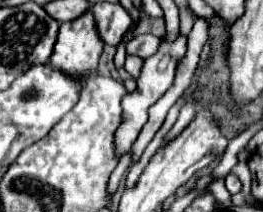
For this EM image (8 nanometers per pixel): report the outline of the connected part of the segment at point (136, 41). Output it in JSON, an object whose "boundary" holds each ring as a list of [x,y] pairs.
{"boundary":[[[135,35],[129,43],[127,43],[127,53],[129,55],[139,55],[143,59],[147,59],[149,55],[157,53],[157,47],[159,47],[161,39],[155,37],[155,35]]]}

